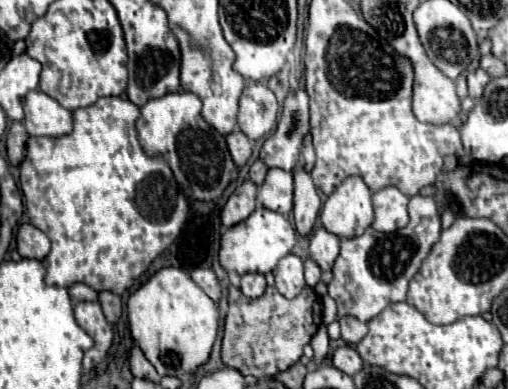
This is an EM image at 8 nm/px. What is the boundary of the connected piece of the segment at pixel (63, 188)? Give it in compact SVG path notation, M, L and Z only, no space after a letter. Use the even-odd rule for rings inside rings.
M101 98L97 100L93 106L87 108L77 108L73 112L73 132L67 136L59 136L59 138L49 138L49 136L31 136L27 140L27 152L25 152L25 160L21 162L21 190L25 196L25 208L27 208L27 216L31 220L33 226L37 226L41 232L45 232L51 240L51 252L47 256L47 262L43 260L43 266L47 270L45 280L49 284L55 286L63 286L69 288L75 282L83 282L89 284L91 288L95 288L97 292L101 290L109 290L115 294L123 294L135 278L139 278L147 266L151 264L151 260L155 256L159 256L163 250L167 250L171 246L171 242L179 236L185 220L187 220L187 212L189 212L189 202L187 196L183 194L183 190L175 184L173 172L169 168L169 164L165 162L165 158L161 154L157 156L149 156L141 144L139 144L139 136L137 136L137 128L135 122L139 118L139 106L135 106L133 102L125 100L125 98Z

